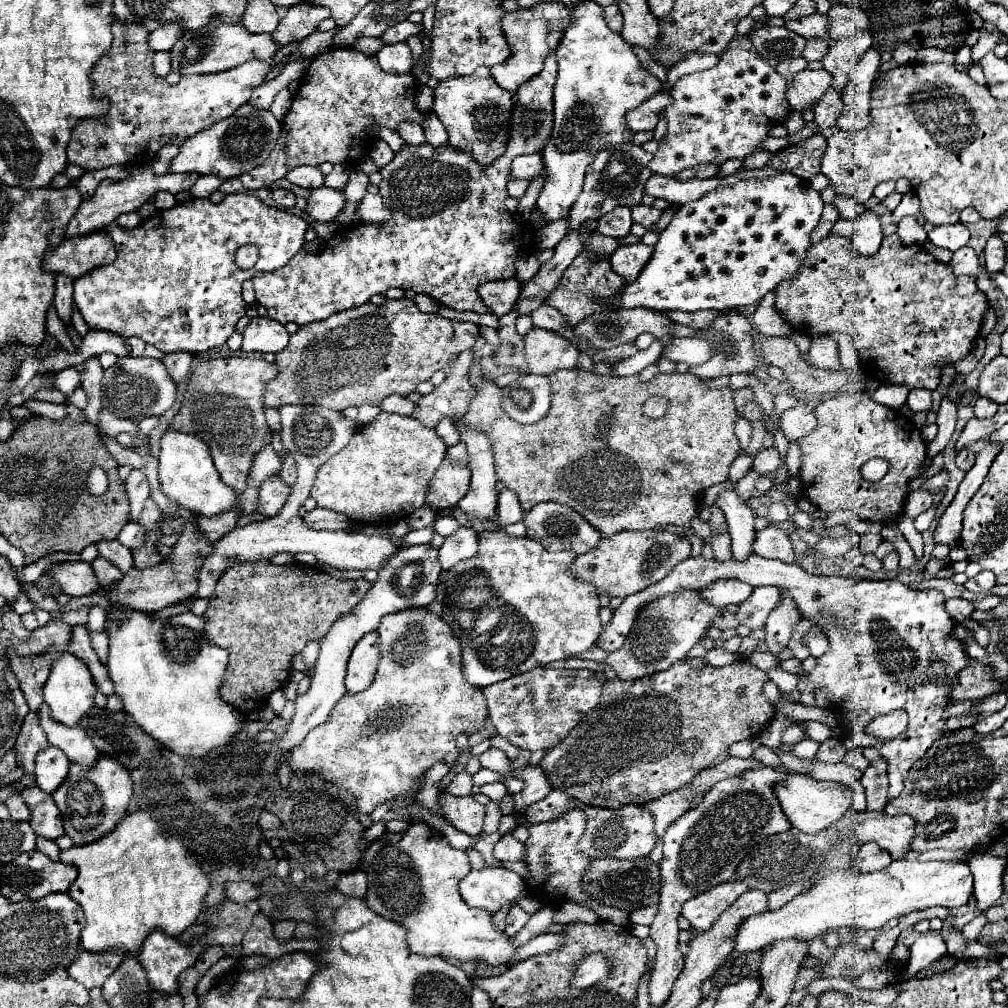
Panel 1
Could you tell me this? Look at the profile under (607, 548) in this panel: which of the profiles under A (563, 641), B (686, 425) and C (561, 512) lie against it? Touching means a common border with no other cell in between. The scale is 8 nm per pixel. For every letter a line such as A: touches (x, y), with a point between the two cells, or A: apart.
A: touches (584, 578)
B: touches (629, 530)
C: touches (591, 549)

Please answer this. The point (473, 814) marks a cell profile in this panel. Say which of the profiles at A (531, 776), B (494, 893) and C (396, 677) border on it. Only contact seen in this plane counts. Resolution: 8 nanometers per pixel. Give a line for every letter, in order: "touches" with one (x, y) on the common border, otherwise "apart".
A: apart
B: apart
C: touches (456, 828)

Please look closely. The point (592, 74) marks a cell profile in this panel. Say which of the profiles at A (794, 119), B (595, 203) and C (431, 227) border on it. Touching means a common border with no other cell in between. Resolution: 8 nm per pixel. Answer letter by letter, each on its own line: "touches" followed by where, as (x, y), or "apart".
A: apart
B: touches (588, 166)
C: touches (552, 102)

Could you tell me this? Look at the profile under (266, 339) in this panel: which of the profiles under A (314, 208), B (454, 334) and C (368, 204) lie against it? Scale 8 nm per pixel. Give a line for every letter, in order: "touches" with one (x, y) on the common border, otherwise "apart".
A: apart
B: touches (285, 347)
C: apart

